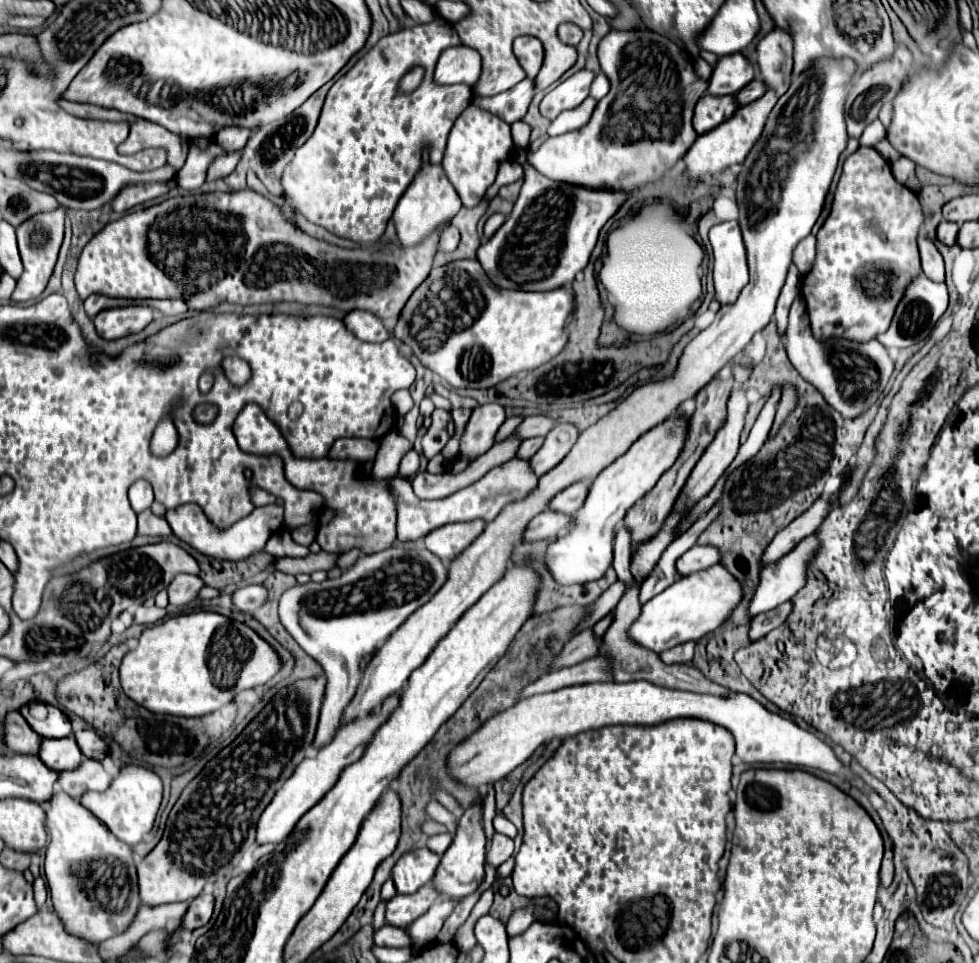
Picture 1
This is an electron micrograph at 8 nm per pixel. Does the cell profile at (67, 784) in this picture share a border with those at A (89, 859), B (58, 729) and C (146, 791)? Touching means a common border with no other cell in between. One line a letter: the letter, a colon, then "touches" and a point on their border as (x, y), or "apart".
A: touches (67, 793)
B: apart
C: touches (98, 790)

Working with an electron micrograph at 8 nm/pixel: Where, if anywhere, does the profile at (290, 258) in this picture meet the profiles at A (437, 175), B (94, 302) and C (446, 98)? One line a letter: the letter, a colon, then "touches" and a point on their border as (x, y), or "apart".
A: touches (425, 236)
B: touches (105, 295)
C: touches (369, 243)

